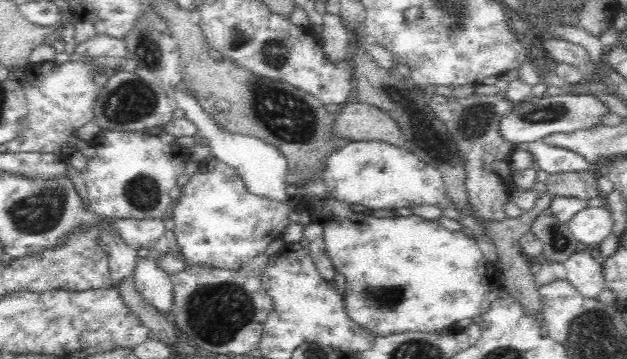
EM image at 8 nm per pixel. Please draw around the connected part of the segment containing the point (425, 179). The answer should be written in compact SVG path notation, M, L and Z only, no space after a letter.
M377 140L350 141L330 155L321 173L327 197L363 205L369 210L412 208L423 204L438 205L441 209L451 207L442 179L436 168L423 163L408 149L401 151L399 147Z

